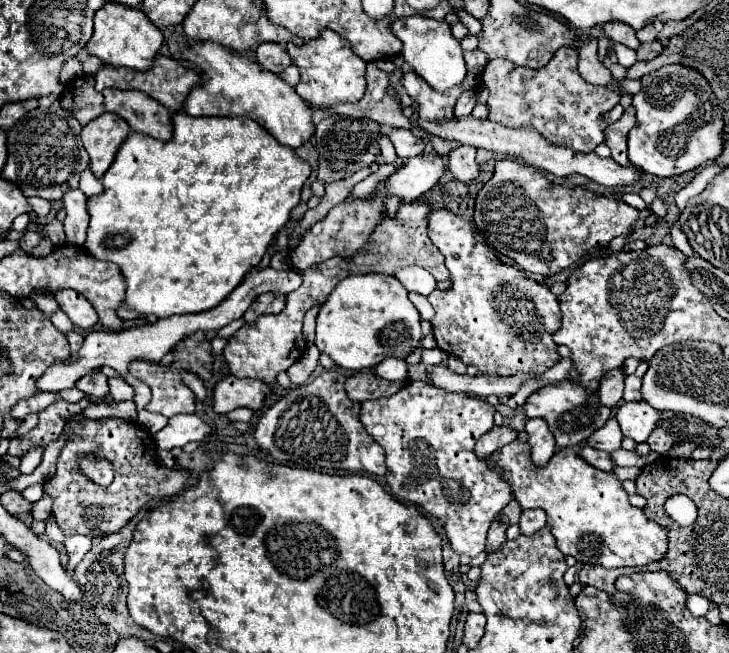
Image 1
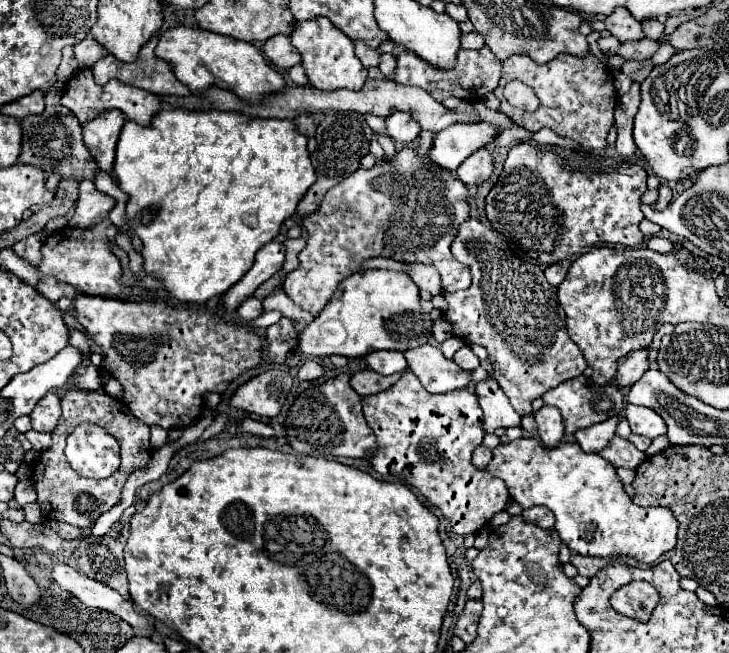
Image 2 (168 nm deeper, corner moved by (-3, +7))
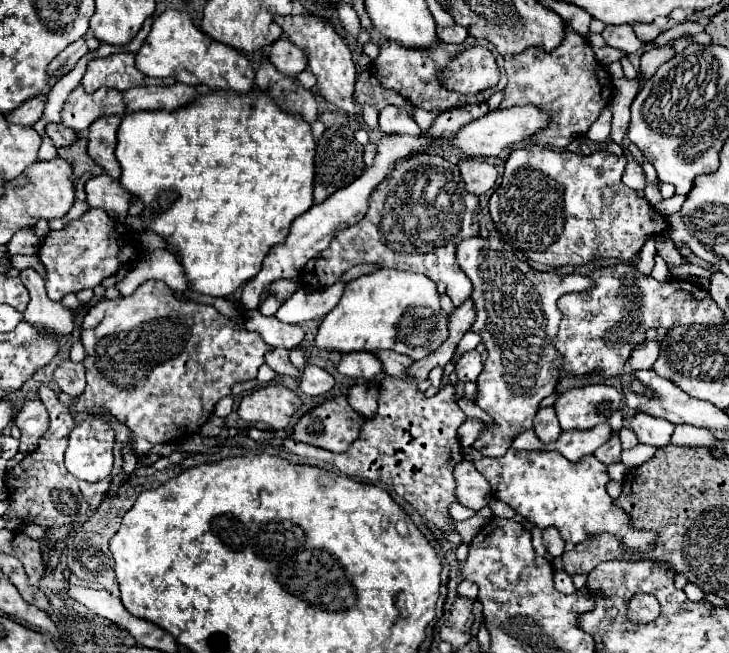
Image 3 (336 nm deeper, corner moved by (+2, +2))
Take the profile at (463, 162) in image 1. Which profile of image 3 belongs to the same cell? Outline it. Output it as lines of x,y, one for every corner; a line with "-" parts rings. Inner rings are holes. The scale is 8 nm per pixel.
466,159
466,161
460,161
458,167
464,179
464,189
474,195
486,193
496,183
496,177
498,177
496,167
484,159

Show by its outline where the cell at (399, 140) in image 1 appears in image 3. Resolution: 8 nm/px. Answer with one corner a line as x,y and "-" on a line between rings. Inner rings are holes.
394,105
380,111
380,131
384,135
410,135
410,137
418,137
418,133
422,133
416,121
404,109
398,109

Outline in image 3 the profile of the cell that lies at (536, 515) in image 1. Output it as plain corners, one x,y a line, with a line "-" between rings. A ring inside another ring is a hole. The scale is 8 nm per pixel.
550,527
550,529
542,531
542,533
544,533
544,535
542,535
542,543
544,543
544,547
548,549
548,553
550,553
552,557
560,557
560,555
564,553
564,541
562,541
560,533
558,533
554,527

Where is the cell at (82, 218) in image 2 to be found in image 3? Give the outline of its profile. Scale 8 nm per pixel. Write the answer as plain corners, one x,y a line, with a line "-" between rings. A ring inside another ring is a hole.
98,175
86,181
86,201
90,209
108,209
106,213
114,221
122,221
126,217
130,199
132,195
108,175

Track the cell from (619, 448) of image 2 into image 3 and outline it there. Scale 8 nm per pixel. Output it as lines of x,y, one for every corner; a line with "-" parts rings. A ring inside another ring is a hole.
612,433
612,437
596,449
596,459
602,461
604,465
612,465
612,463
620,463
620,453
622,453
622,447
620,447
620,439
616,433

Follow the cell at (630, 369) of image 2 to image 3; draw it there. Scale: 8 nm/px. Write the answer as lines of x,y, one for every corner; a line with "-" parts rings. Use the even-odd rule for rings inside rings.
644,341
640,343
630,357
630,369
632,371
640,371
640,369
652,369
654,361
658,359
658,351
660,351
660,343
658,341

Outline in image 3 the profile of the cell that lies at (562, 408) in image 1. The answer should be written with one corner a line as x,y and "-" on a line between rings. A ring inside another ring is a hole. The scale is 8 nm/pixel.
586,385
564,391
556,403
562,431
592,429
622,407
622,393
608,385

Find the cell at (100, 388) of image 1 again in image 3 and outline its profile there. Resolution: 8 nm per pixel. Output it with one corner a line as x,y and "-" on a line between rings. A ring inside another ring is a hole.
64,361
56,371
54,371
54,379
60,385
60,389
64,393
68,393
70,397
80,397
84,393
84,385
86,385
86,369
84,363
72,363
72,361

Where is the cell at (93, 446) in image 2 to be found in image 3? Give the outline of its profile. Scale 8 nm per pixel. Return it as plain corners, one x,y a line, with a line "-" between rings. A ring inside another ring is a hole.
162,281
142,283
134,295
114,301
102,299
84,317
80,341
88,353
86,365
86,389
72,403
72,413
78,419
70,433
66,449
66,469
84,481
102,481
110,475
114,465
114,431
102,419
102,413
112,413
118,421
132,429
136,453
148,453
158,443
182,443
194,437
200,427
212,417
214,405
230,395
236,383
254,381
258,367
264,363
264,353
270,345
258,333
250,333
244,327
244,319
234,321
220,315
212,305
180,303
172,297
172,289

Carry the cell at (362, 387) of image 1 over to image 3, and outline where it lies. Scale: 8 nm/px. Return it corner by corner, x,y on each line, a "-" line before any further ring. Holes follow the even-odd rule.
356,383
348,389
348,403
362,415
372,417
378,405
378,387
370,383

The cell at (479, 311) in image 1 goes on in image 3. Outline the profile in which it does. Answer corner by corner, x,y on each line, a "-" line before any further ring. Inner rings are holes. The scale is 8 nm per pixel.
498,237
460,241
456,259
474,285
476,321
470,331
480,335
488,353
484,369
476,379
476,403
496,421
494,429
486,425
474,447
486,457
502,457
518,433
532,429
540,401
558,389
564,365
562,355
554,347
560,325
560,319
556,319
558,297
568,291
584,291
592,287
592,281
580,273
560,277
554,271
534,271
512,251
506,251

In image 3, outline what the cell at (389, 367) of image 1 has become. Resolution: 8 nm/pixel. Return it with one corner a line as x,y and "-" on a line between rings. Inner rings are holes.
354,351
342,355
342,361
338,363
338,371
358,381
370,381
380,373
384,373
382,361
378,361
378,357
368,351

